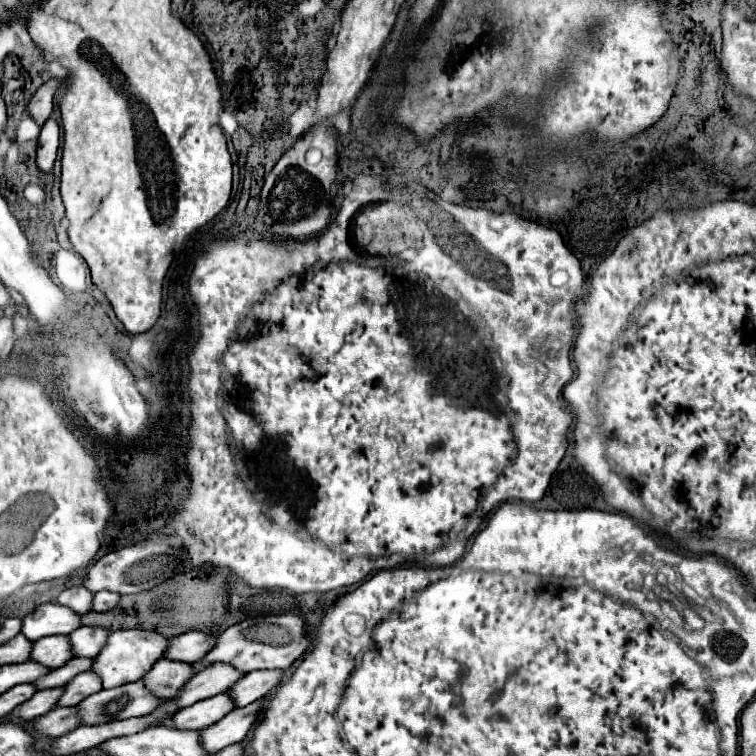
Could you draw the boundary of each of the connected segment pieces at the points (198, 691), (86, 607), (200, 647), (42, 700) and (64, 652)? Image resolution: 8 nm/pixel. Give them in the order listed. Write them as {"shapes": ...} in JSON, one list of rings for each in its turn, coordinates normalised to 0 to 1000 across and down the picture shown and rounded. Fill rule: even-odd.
{"shapes":[[[[280,880],[280,885],[270,885],[251,901],[246,901],[233,922],[222,927],[230,927],[233,938],[243,938],[249,933],[257,933],[259,927],[296,917],[296,911],[302,911],[302,906],[307,906],[307,901],[315,901],[320,893],[323,890],[312,890],[312,885],[302,885],[302,880]]],[[[108,774],[106,776],[93,776],[87,779],[85,784],[79,784],[74,790],[77,800],[85,800],[85,803],[93,803],[98,811],[103,813],[111,813],[119,808],[119,800],[122,800],[122,784],[116,784]]],[[[249,835],[225,845],[217,861],[217,872],[254,877],[254,874],[262,874],[270,864],[275,864],[280,853],[283,853],[283,843],[265,835]]],[[[82,911],[48,914],[37,927],[32,927],[29,933],[24,933],[16,940],[16,948],[29,951],[29,954],[42,954],[45,948],[53,948],[53,946],[63,943],[66,938],[71,938],[71,933],[74,933],[79,919],[82,919]]],[[[74,840],[74,843],[56,843],[53,848],[45,848],[40,872],[63,885],[74,885],[74,882],[85,880],[85,874],[95,872],[90,843]]]]}

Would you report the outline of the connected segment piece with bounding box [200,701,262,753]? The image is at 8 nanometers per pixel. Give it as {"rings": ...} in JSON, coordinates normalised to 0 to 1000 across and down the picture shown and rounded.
{"rings":[[[347,927],[325,933],[323,938],[307,938],[283,959],[267,964],[265,967],[265,983],[267,983],[270,993],[272,996],[288,996],[302,985],[317,983],[328,972],[333,956],[339,954],[344,935],[347,935]]]}

